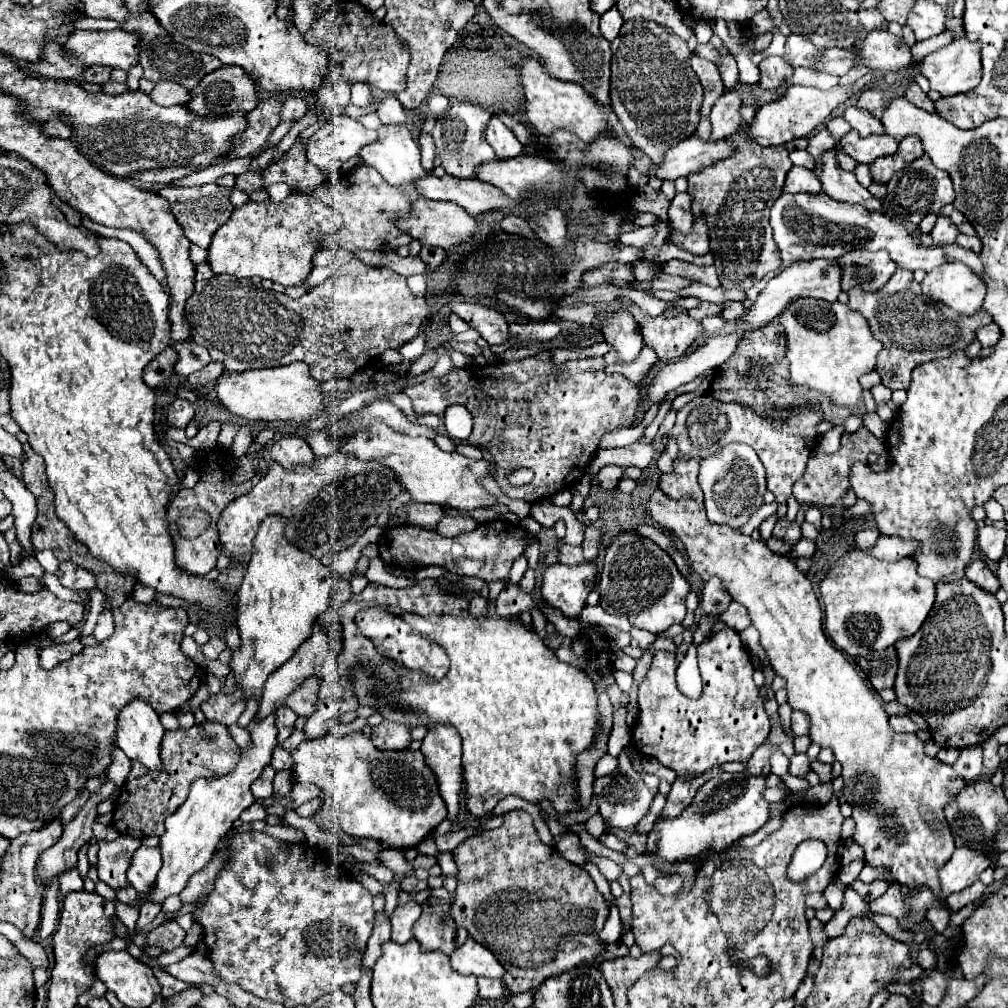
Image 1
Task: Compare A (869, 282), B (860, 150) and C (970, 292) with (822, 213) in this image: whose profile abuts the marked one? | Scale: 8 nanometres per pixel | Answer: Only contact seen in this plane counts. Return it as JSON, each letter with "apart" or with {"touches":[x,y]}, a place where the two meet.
{"A":{"touches":[872,251]},"B":"apart","C":{"touches":[937,266]}}

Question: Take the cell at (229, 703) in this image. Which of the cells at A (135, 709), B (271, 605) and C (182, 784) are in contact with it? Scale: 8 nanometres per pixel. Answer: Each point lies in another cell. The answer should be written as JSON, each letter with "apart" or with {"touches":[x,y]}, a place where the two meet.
{"A":"apart","B":{"touches":[242,695]},"C":{"touches":[217,722]}}

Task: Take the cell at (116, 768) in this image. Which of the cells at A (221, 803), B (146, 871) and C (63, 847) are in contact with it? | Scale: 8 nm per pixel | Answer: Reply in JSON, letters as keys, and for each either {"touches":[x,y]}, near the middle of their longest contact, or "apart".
{"A":"apart","B":"apart","C":{"touches":[111,779]}}

